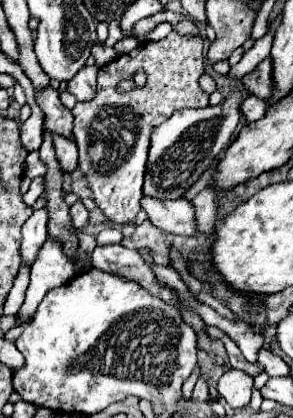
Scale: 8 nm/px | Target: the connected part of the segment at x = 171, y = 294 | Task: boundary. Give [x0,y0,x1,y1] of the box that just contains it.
[92,244,206,332]

